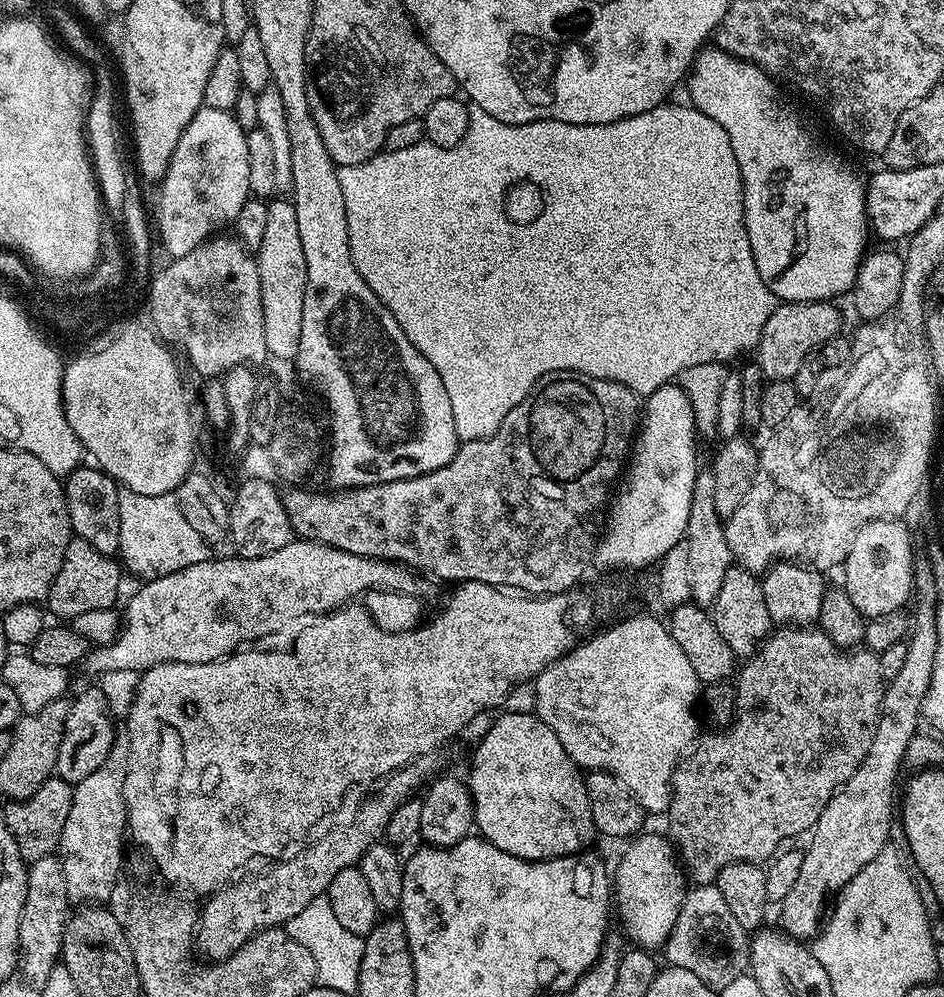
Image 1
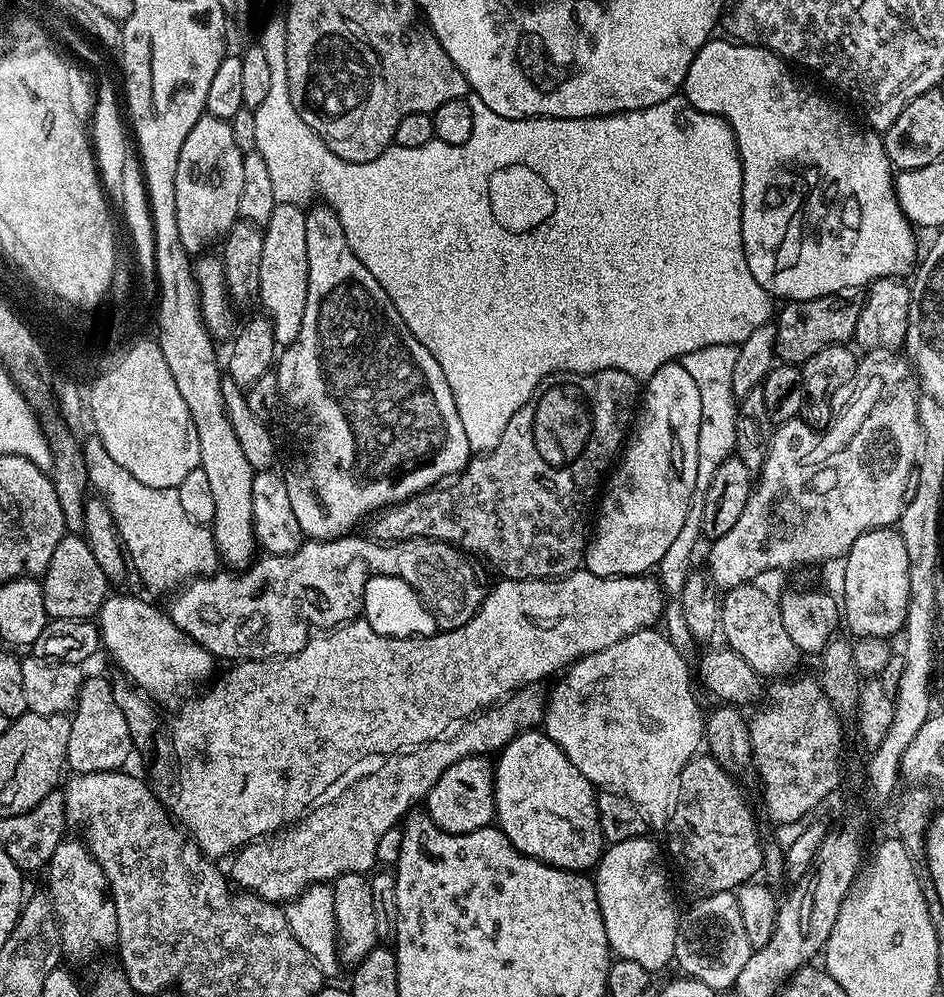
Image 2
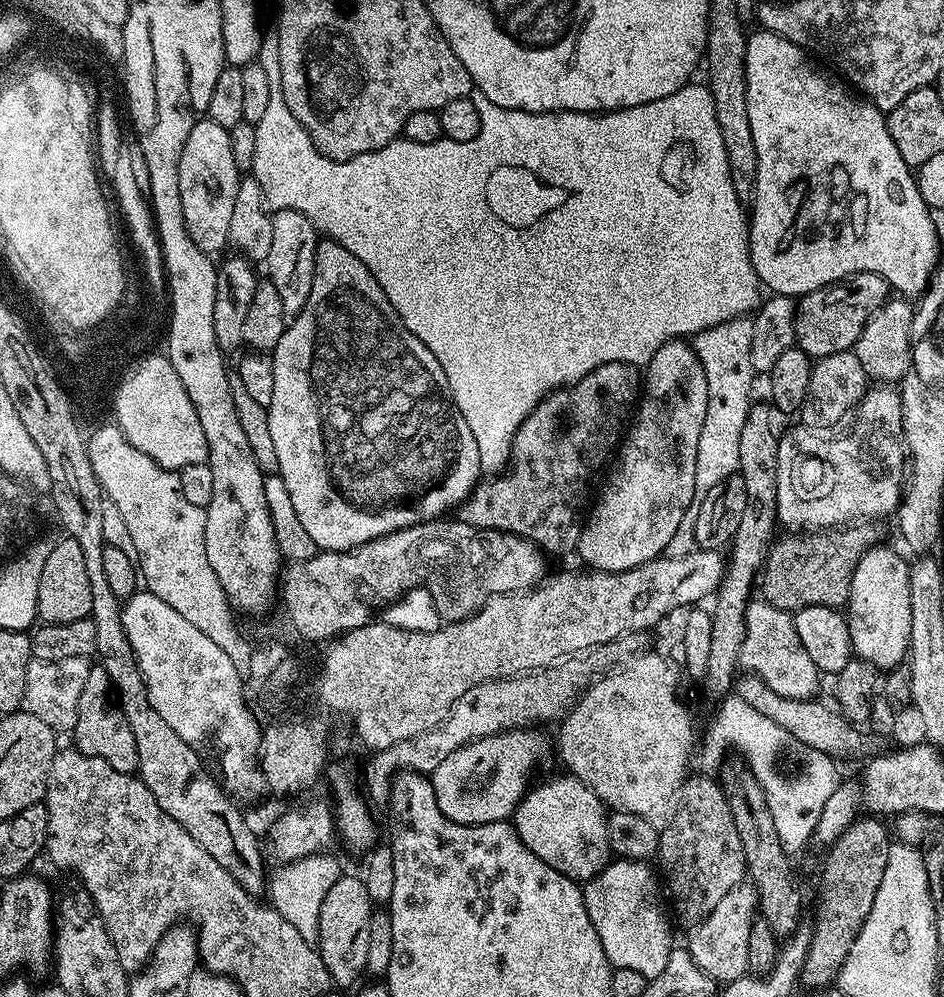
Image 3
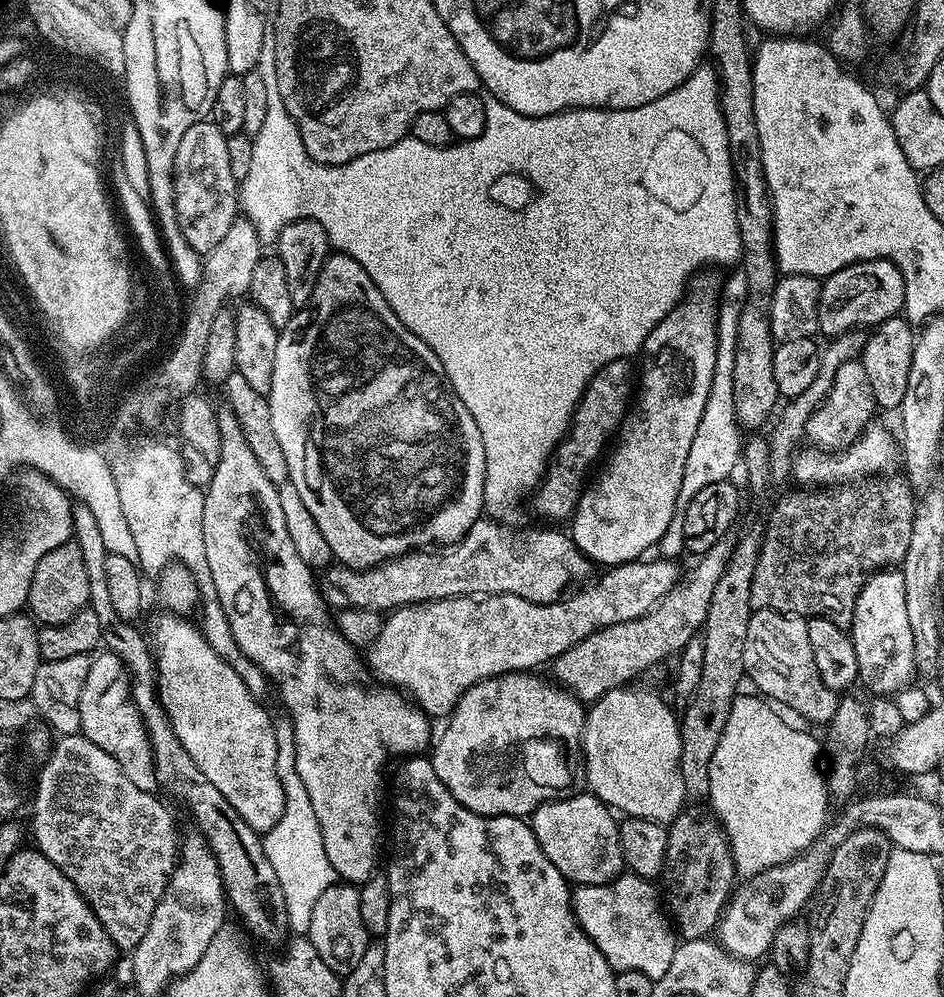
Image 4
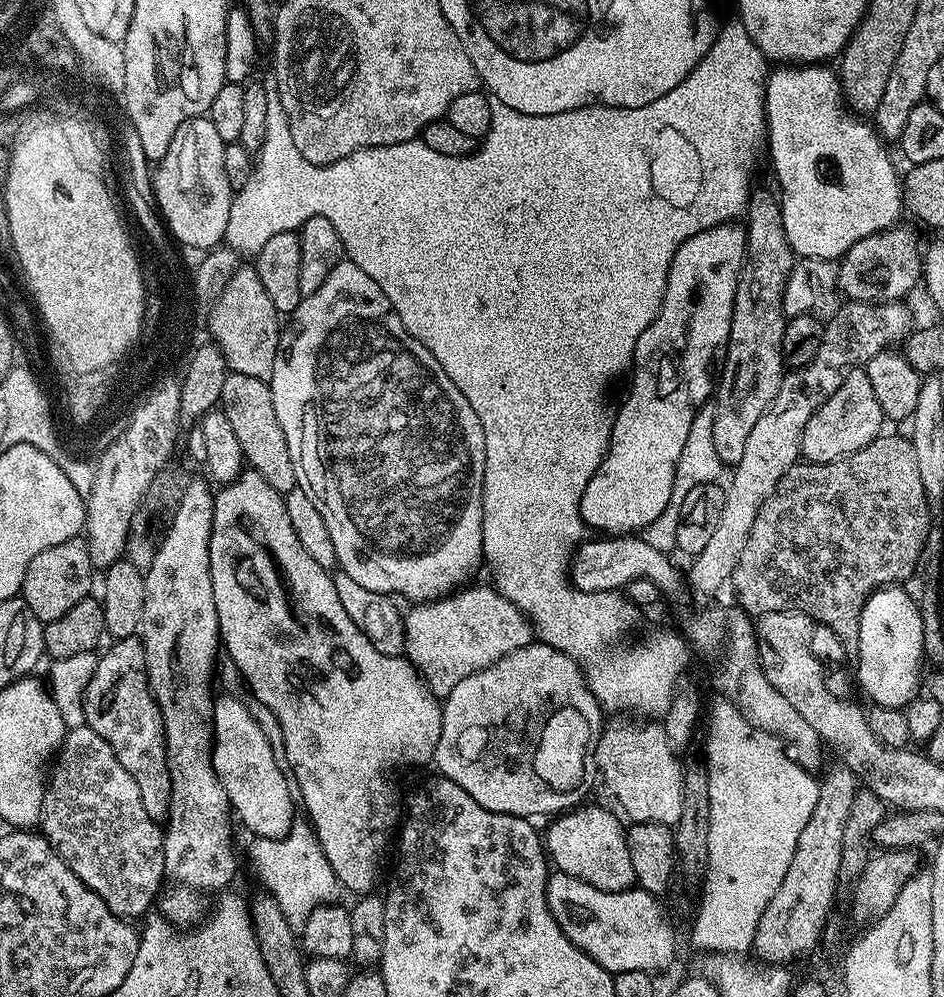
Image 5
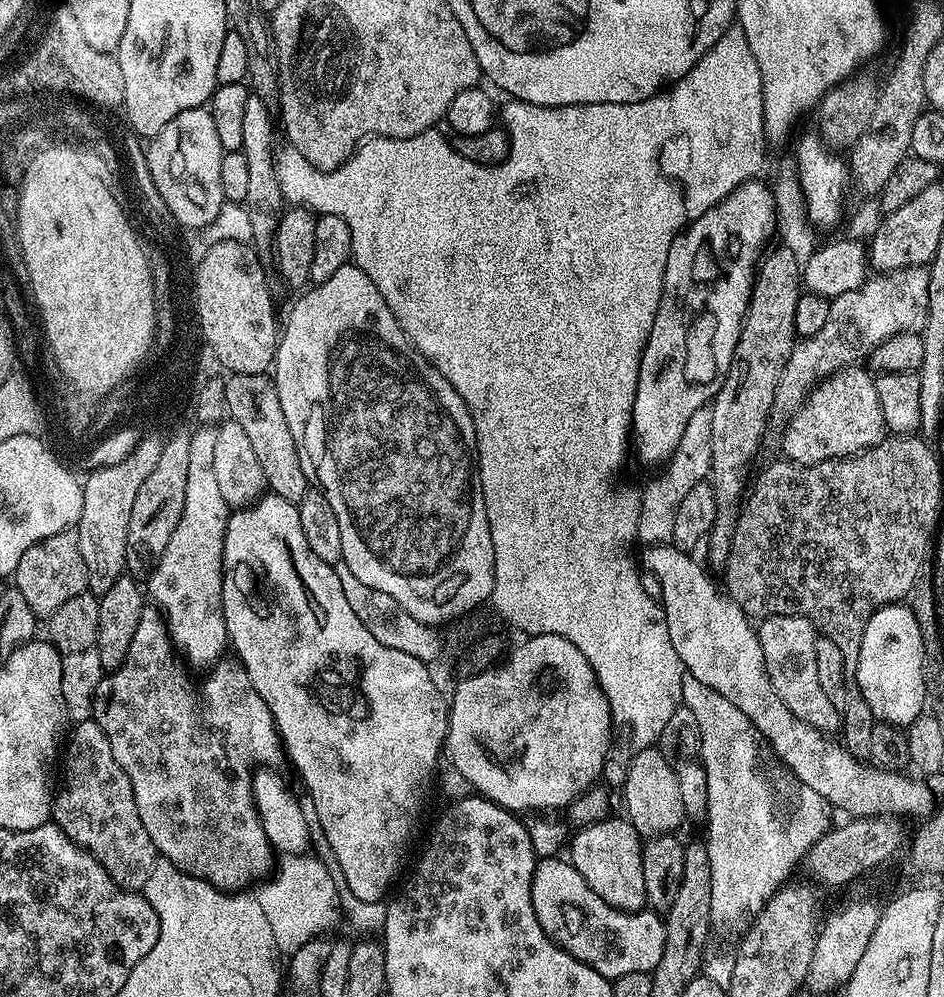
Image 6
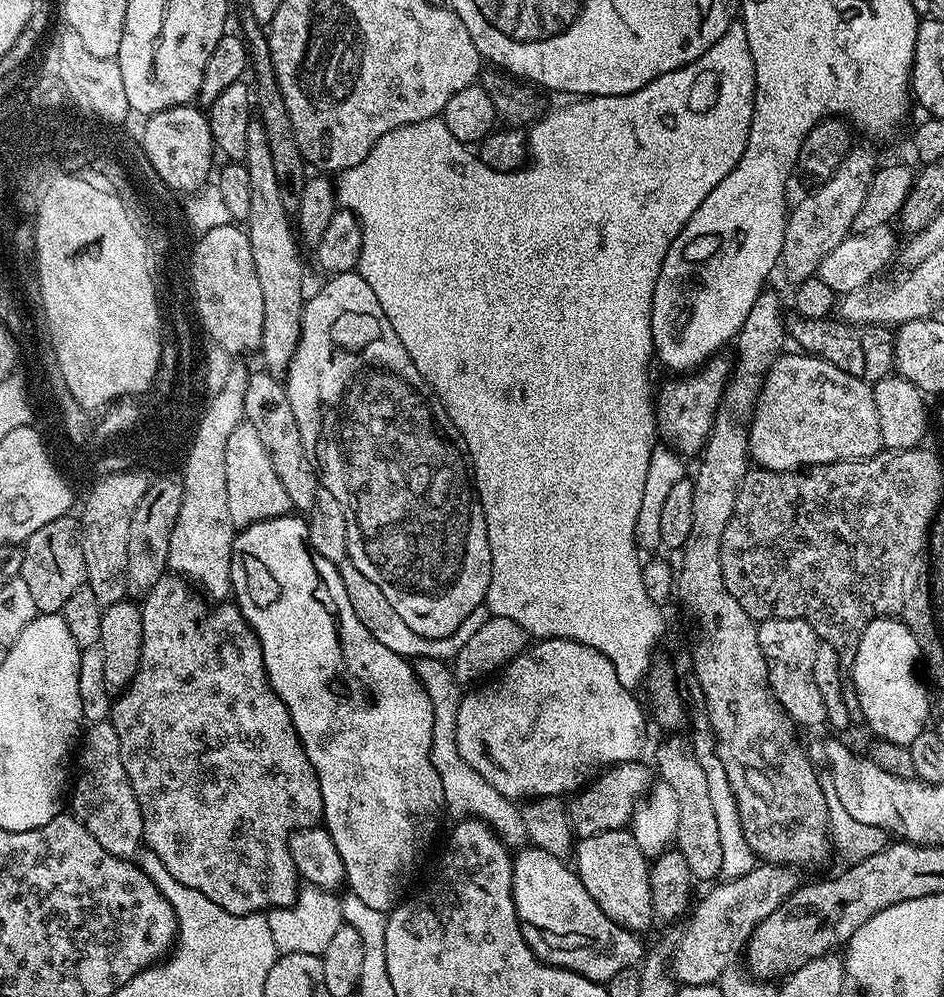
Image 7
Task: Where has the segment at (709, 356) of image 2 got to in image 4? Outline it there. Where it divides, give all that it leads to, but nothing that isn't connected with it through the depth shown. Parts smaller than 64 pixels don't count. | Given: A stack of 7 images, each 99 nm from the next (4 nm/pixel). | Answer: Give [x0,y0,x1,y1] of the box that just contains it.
[658,303,742,558]

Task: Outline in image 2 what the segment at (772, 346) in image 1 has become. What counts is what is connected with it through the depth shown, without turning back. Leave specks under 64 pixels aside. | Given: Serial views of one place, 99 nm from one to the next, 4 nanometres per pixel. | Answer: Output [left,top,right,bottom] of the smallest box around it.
[774,292,861,366]

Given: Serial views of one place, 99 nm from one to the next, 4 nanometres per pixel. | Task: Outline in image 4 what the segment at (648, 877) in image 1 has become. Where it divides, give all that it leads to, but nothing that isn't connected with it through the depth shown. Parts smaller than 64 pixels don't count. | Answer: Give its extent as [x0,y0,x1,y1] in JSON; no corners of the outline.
[572,874,677,981]

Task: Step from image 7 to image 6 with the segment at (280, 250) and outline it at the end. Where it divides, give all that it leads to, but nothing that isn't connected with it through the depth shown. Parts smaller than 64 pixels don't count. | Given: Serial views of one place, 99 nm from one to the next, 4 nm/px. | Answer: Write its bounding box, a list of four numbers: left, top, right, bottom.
[242,94,286,250]

